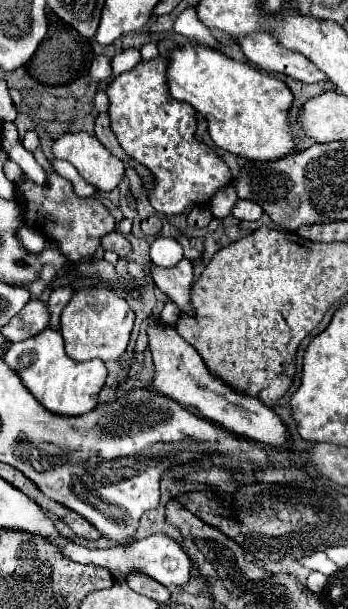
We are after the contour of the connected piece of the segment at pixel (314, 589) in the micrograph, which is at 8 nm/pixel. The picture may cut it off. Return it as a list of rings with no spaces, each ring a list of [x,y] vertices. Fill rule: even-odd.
[[[312,572],[308,576],[308,589],[312,593],[321,593],[328,582],[328,577],[320,572]]]

